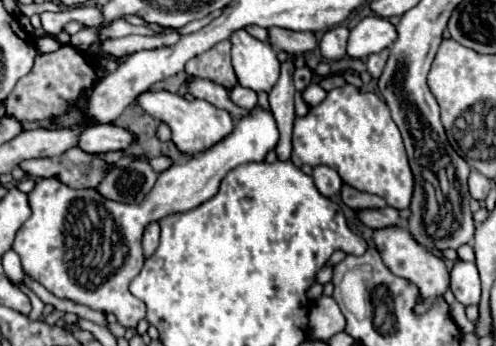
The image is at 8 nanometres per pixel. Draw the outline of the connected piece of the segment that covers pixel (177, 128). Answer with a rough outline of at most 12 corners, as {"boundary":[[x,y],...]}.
{"boundary":[[157,89],[139,93],[143,111],[169,125],[185,155],[231,131],[229,111]]}

